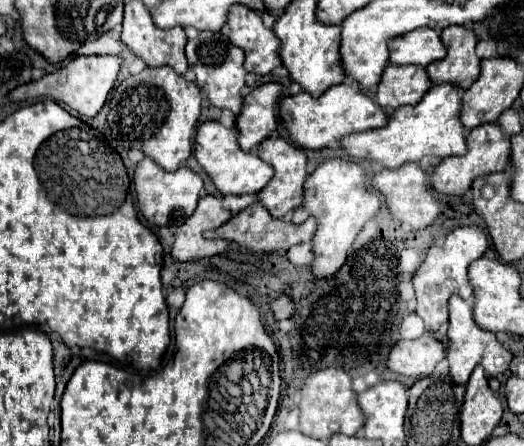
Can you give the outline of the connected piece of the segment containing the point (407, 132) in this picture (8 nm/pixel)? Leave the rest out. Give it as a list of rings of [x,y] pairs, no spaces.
[[[435,84],[431,90],[421,98],[417,106],[401,106],[391,114],[391,120],[383,128],[351,134],[341,140],[341,146],[353,156],[355,160],[373,160],[379,162],[383,168],[399,168],[405,162],[419,162],[425,156],[435,156],[435,158],[445,158],[445,156],[461,156],[467,152],[467,128],[461,124],[461,88],[455,84]]]

